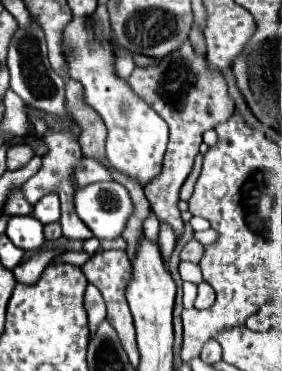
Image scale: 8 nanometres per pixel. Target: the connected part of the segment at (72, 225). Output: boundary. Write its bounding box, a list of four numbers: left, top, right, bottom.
[21,129,113,239]

